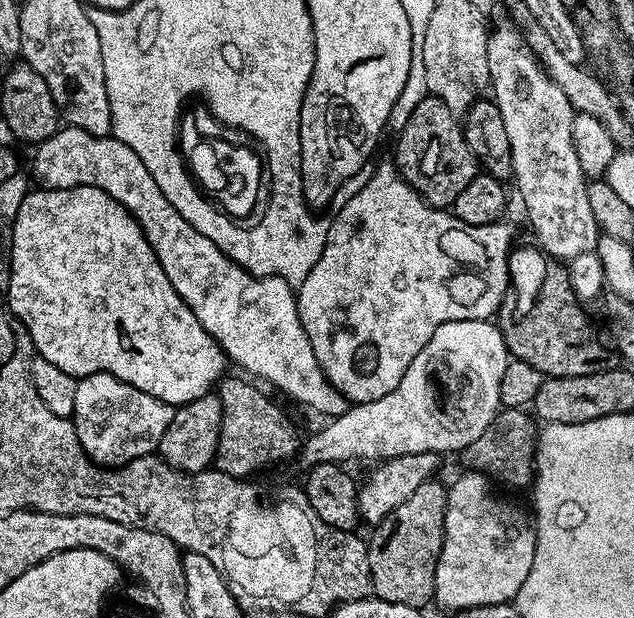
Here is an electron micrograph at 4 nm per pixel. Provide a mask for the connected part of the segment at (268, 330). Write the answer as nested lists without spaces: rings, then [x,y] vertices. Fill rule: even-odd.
[[[63,126],[47,141],[38,145],[34,152],[35,176],[42,187],[97,186],[113,198],[117,198],[133,213],[149,246],[153,246],[157,254],[161,270],[165,270],[169,282],[173,282],[173,290],[177,290],[177,294],[187,303],[189,310],[197,314],[197,322],[201,322],[207,333],[223,347],[223,352],[234,367],[236,364],[237,367],[244,368],[239,369],[244,373],[252,372],[247,373],[252,377],[260,376],[264,385],[272,384],[273,387],[280,388],[297,403],[327,416],[323,418],[345,414],[349,402],[327,381],[325,374],[319,369],[313,346],[309,346],[309,338],[301,326],[296,289],[276,276],[255,276],[252,272],[245,271],[240,264],[228,258],[213,241],[205,238],[205,234],[193,230],[193,226],[189,226],[189,222],[185,222],[185,218],[177,214],[173,202],[169,202],[169,198],[161,194],[161,186],[157,186],[157,182],[153,182],[153,174],[145,170],[145,162],[141,162],[141,158],[137,158],[135,151],[125,146],[125,142],[116,140],[111,134],[94,136],[80,128]]]

